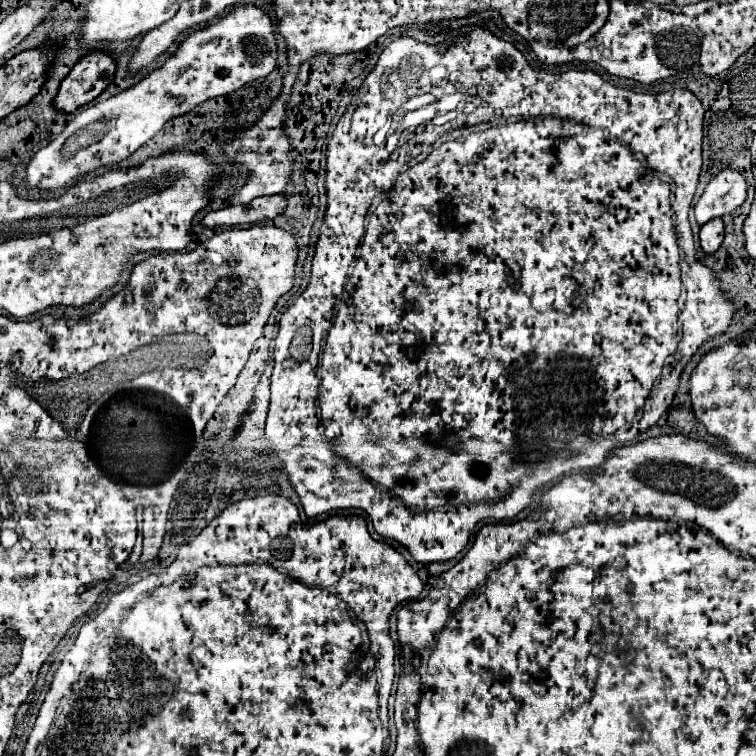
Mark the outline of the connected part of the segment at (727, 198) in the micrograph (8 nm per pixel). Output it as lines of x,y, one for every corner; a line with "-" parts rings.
734,169
720,171
704,189
700,201
696,203
696,221
704,225
706,221
714,217
722,217
726,213
732,213
746,201
746,179
742,173

